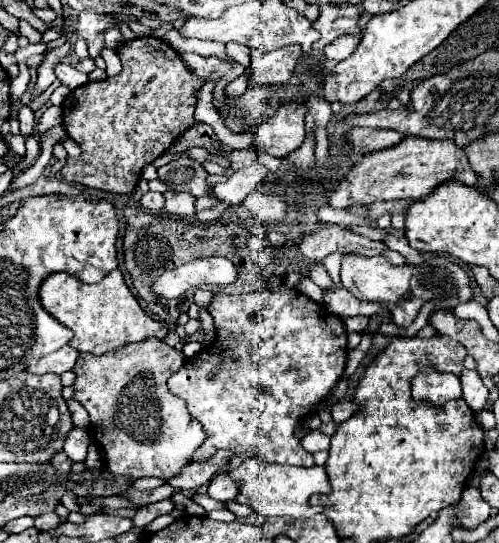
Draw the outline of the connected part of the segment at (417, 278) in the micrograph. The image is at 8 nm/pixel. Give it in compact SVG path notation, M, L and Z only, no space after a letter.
M344 254L340 264L340 282L358 300L384 304L396 318L398 328L408 328L428 300L434 300L438 308L446 310L454 310L460 302L472 300L472 284L468 274L448 258L434 258L434 264L392 266L384 256L366 258L360 254Z

